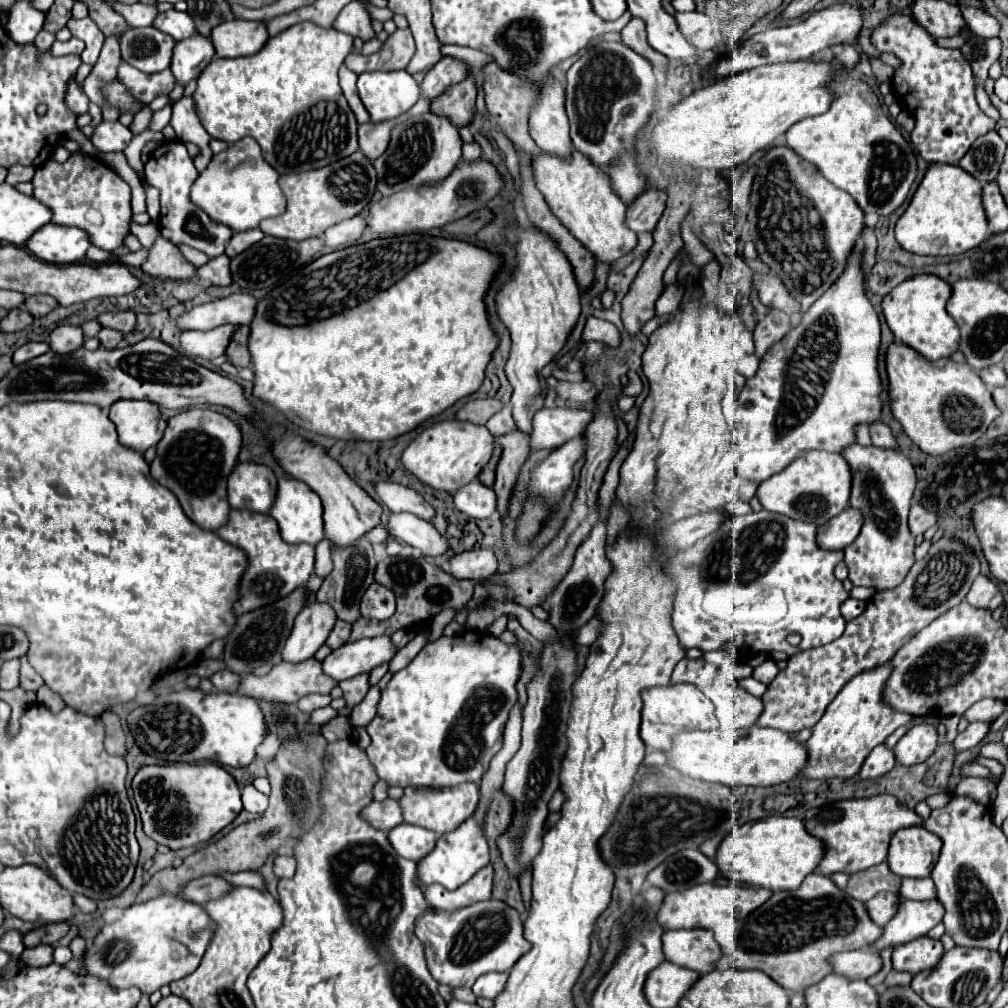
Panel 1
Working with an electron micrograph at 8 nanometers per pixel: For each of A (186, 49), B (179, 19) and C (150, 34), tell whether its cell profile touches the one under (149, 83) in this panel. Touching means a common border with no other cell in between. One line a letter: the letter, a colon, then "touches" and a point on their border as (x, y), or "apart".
A: touches (173, 75)
B: apart
C: touches (143, 71)

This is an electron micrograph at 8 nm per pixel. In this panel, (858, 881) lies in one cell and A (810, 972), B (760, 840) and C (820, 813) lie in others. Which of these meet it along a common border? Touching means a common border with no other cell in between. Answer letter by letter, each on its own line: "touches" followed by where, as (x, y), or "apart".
A: touches (854, 897)
B: apart
C: touches (868, 868)

